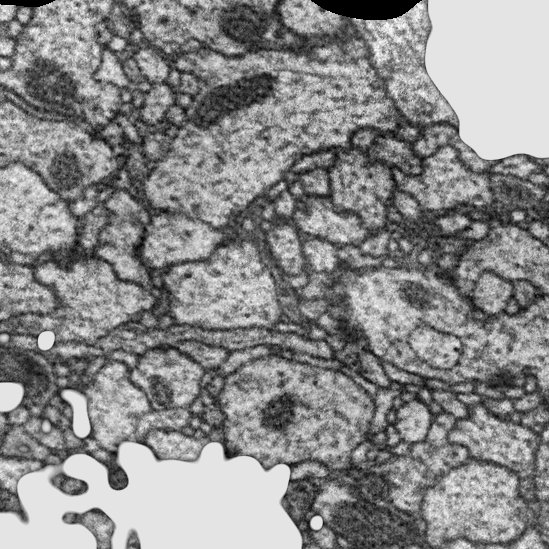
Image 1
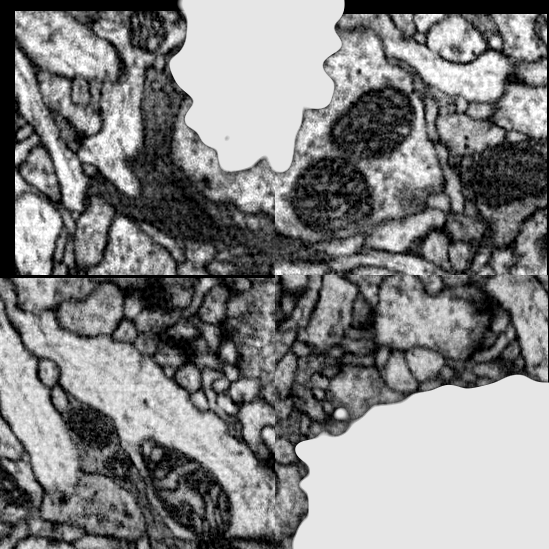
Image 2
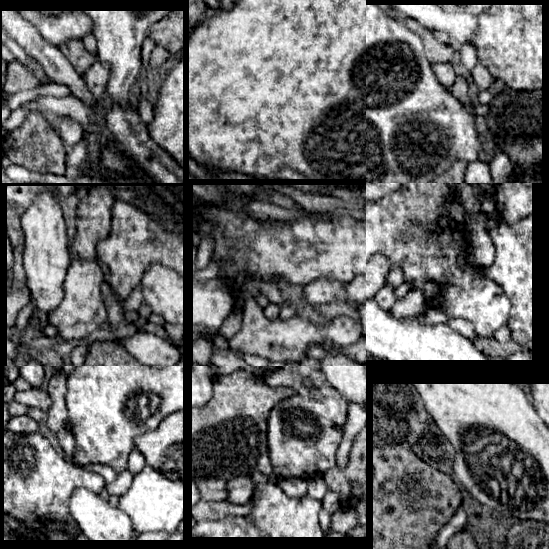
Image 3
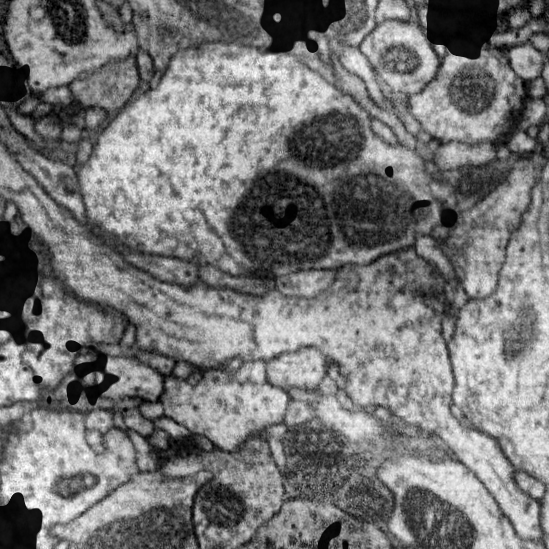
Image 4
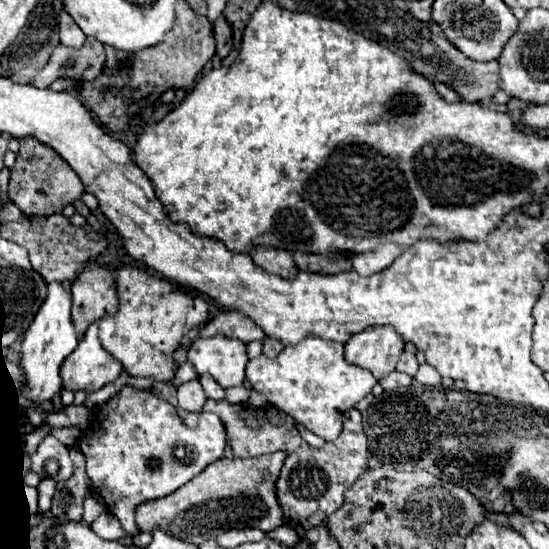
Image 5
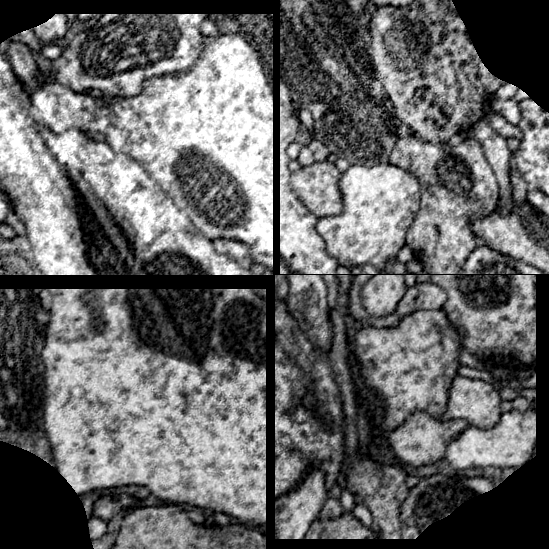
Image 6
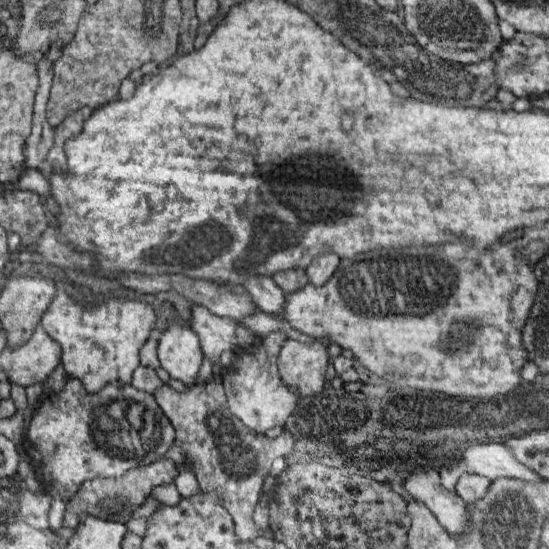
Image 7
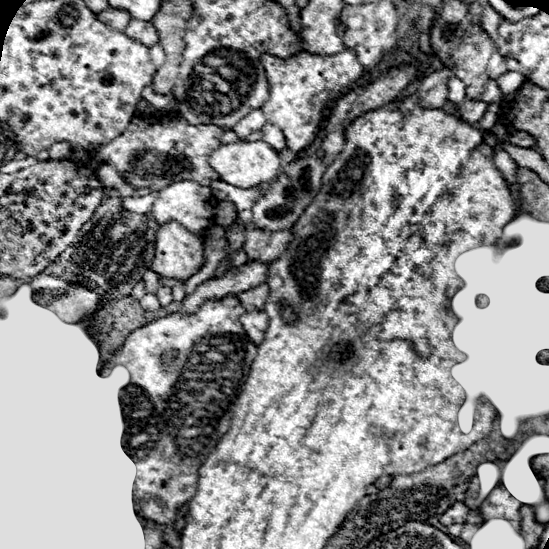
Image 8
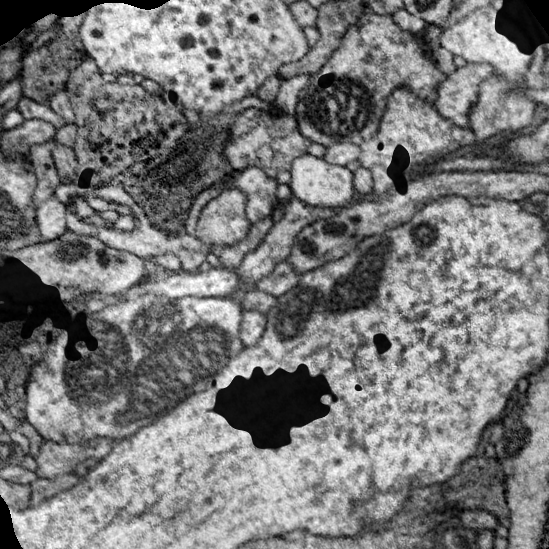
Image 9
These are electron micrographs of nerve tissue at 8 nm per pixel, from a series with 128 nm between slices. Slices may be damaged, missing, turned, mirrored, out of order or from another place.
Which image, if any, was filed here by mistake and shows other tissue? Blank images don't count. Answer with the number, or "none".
1

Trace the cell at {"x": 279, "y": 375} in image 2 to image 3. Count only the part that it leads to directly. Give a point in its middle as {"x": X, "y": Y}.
{"x": 31, "y": 367}

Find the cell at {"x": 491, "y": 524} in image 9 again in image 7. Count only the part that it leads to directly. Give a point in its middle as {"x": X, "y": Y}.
{"x": 207, "y": 5}

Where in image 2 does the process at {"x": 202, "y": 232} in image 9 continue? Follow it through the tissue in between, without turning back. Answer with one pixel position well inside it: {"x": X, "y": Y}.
{"x": 99, "y": 315}

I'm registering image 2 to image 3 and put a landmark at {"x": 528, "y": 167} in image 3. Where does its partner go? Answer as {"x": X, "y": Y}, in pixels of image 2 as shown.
{"x": 516, "y": 221}

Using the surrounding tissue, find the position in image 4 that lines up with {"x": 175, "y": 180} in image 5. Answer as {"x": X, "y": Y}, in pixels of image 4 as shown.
{"x": 95, "y": 203}

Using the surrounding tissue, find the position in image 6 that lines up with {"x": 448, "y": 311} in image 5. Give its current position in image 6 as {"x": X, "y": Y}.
{"x": 224, "y": 163}

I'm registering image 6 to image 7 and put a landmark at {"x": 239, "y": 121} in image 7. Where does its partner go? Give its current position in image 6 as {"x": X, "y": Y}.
{"x": 172, "y": 411}

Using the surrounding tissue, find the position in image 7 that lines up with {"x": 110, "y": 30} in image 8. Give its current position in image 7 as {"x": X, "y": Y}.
{"x": 138, "y": 548}

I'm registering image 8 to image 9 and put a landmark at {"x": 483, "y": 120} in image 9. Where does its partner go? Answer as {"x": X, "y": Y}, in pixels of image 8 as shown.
{"x": 350, "y": 26}

